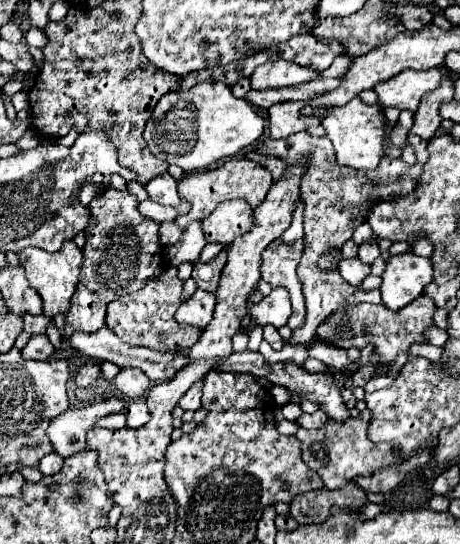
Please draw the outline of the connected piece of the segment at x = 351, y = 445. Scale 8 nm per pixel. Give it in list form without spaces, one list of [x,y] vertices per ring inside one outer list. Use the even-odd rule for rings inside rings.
[[[366,410],[366,416],[348,418],[344,424],[328,420],[326,426],[320,430],[320,434],[324,434],[324,440],[320,440],[316,432],[304,432],[304,428],[298,428],[296,436],[300,436],[300,442],[302,442],[302,458],[312,470],[318,472],[318,476],[324,480],[324,486],[328,490],[336,490],[344,486],[348,480],[354,480],[358,476],[370,476],[376,470],[398,464],[398,456],[394,456],[392,446],[374,444],[368,440],[366,436],[368,422],[370,422],[370,410]]]

